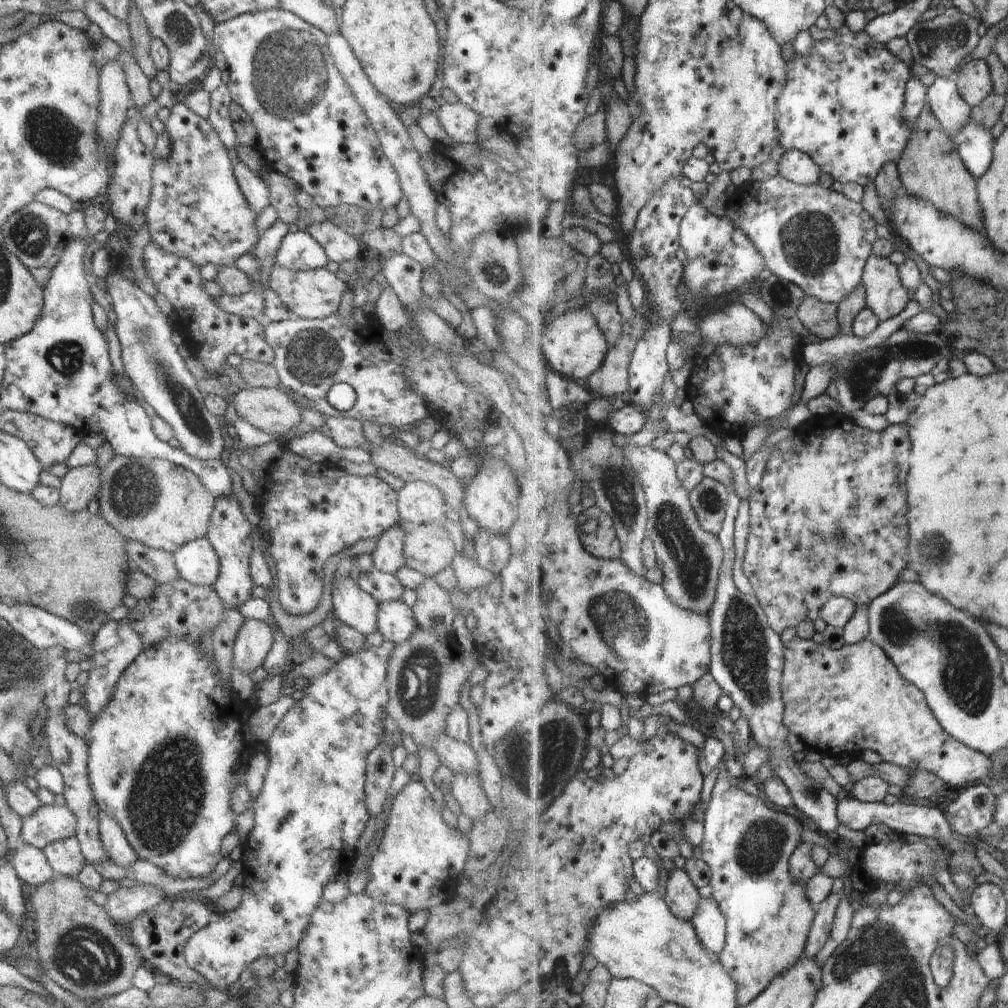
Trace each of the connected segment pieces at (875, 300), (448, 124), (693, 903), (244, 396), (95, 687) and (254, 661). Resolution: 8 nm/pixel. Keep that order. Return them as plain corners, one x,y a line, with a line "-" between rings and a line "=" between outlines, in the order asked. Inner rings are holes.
873,254
864,272
867,303
880,322
900,316
912,302
913,293
902,282
900,267
890,258
=
444,100
438,109
438,122
454,141
472,144
479,141
476,135
478,115
463,102
449,103
=
674,868
668,873
669,882
665,899
671,905
672,912
684,920
694,920
698,906
702,904
702,894
685,868
=
279,387
242,389
232,402
238,416
267,434
285,435
302,422
300,408
=
121,615
112,620
108,620
97,631
93,637
92,660
90,670
88,671
88,680
82,687
82,704
94,717
106,704
110,702
114,692
114,686
118,682
118,676
124,672
124,669
144,650
144,644
140,636
130,628
128,620
=
244,618
244,624
234,640
232,666
244,673
263,666
264,659
272,648
272,633
272,628
265,622

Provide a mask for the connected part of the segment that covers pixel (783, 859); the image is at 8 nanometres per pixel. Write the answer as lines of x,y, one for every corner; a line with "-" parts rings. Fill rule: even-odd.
726,762
721,764
719,770
712,800
705,814
703,859
712,867
713,896
727,916
727,944
720,959
738,986
738,998
743,1007
763,995
780,974
794,968
798,960
805,956
818,909
808,898
808,881
802,882
792,876
791,858
804,842
802,834
805,825
799,818
774,810
752,791
736,784

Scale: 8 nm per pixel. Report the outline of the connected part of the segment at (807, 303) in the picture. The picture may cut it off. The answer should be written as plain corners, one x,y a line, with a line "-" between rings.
807,295
801,306
793,312
814,336
831,339
843,333
839,310
839,305

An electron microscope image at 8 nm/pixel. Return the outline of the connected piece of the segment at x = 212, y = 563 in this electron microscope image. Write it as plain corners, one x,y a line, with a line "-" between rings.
207,537
178,547
173,553
178,574
194,586
213,588
220,574
220,560

